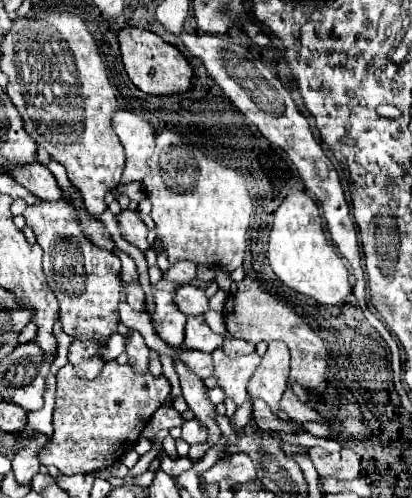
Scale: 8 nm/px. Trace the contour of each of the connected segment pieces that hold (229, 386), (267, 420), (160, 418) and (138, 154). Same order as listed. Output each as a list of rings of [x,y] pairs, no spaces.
[[[216,349],[212,353],[214,359],[214,377],[218,379],[218,387],[224,391],[226,399],[232,399],[236,407],[240,407],[246,399],[246,385],[256,367],[260,365],[260,357],[256,353],[242,355],[236,359],[228,359],[222,349]]]
[[[252,399],[252,417],[254,417],[254,423],[260,429],[284,431],[284,433],[296,433],[296,431],[300,431],[300,427],[294,425],[292,421],[278,419],[262,399]]]
[[[162,405],[162,407],[154,413],[154,417],[150,419],[148,427],[142,431],[142,437],[148,439],[148,441],[152,441],[158,431],[162,431],[162,429],[172,429],[172,427],[178,427],[178,425],[182,425],[182,423],[184,423],[184,419],[182,419],[182,415],[180,415],[174,407]]]
[[[122,109],[116,111],[112,127],[126,149],[126,165],[120,185],[142,181],[150,171],[148,159],[154,151],[154,129],[142,117]]]

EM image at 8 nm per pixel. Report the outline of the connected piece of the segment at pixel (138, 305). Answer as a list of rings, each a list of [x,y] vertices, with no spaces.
[[[132,283],[130,287],[126,287],[126,295],[128,295],[128,305],[136,311],[144,311],[146,305],[144,305],[144,291],[140,287],[140,283]]]

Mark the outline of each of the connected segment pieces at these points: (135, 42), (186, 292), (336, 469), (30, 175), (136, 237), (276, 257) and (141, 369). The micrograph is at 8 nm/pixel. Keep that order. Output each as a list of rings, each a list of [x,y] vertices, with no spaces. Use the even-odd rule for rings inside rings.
[[[124,27],[118,31],[118,45],[120,45],[124,69],[130,81],[140,91],[148,95],[172,95],[172,93],[184,93],[190,89],[190,83],[192,83],[190,63],[176,47],[164,43],[158,35],[136,27]]]
[[[182,285],[180,289],[176,289],[174,303],[184,315],[204,315],[210,309],[204,289],[194,285]]]
[[[312,447],[308,449],[308,455],[314,461],[320,477],[334,477],[340,481],[360,477],[360,459],[352,449],[328,453],[322,447]]]
[[[32,163],[32,167],[24,165],[22,169],[12,169],[10,177],[42,201],[60,201],[62,199],[62,191],[58,189],[54,175],[48,171],[48,167],[44,167],[40,163]]]
[[[122,211],[120,215],[118,215],[118,221],[120,221],[120,233],[122,233],[122,237],[128,241],[128,243],[132,243],[132,245],[136,245],[144,255],[146,255],[146,251],[148,251],[148,247],[150,247],[150,243],[146,241],[146,235],[148,235],[148,227],[140,221],[140,217],[136,215],[136,211]]]
[[[304,191],[290,193],[276,209],[268,241],[268,261],[284,285],[316,299],[320,305],[340,305],[352,291],[348,267],[326,241],[318,207]]]
[[[132,331],[132,335],[126,341],[126,353],[128,353],[128,365],[136,373],[148,373],[150,365],[150,349],[144,343],[144,337],[138,331]]]

